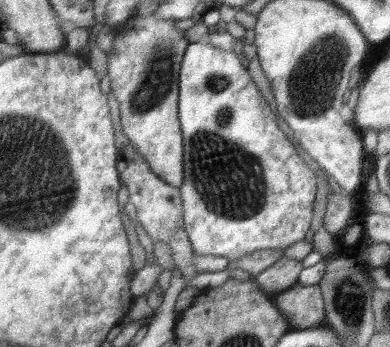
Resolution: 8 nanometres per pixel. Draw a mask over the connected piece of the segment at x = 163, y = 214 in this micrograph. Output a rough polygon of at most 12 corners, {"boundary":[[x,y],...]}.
{"boundary":[[133,144],[119,166],[138,221],[163,243],[185,223],[182,191]]}

